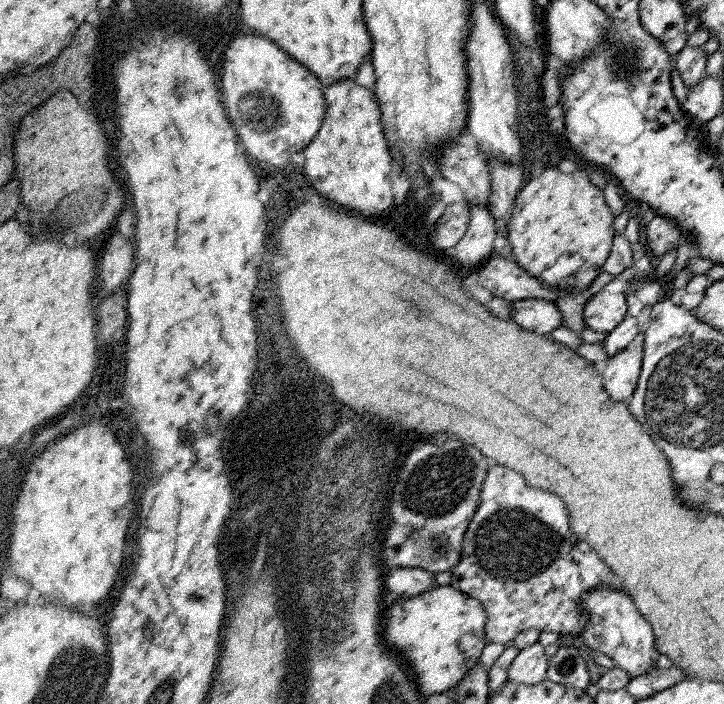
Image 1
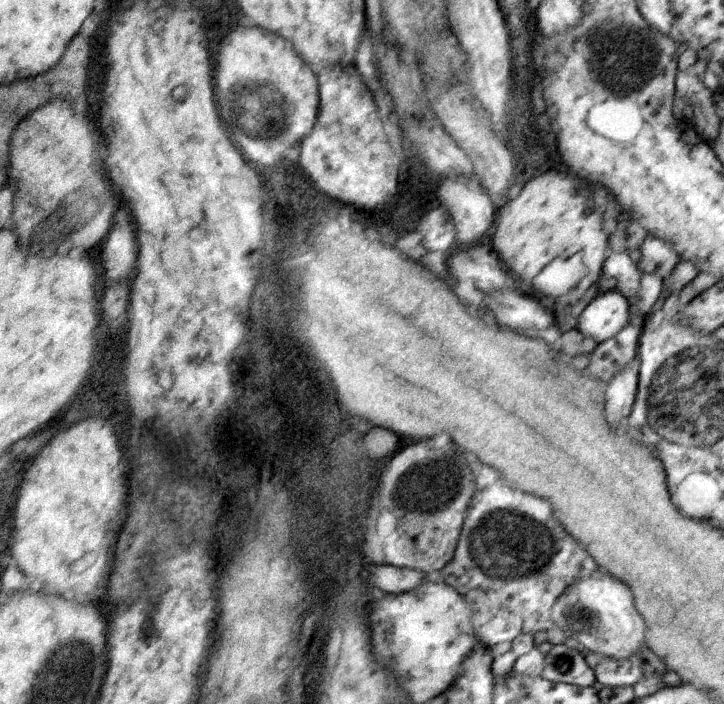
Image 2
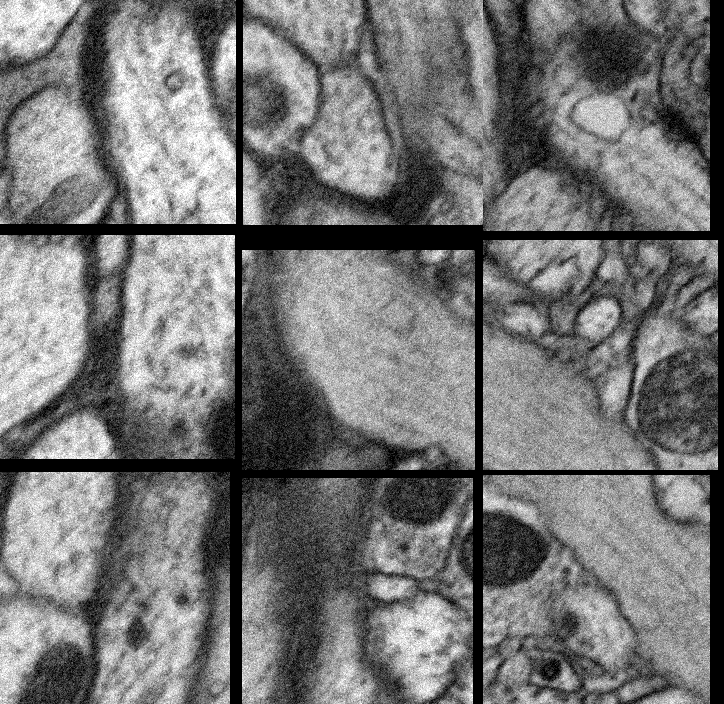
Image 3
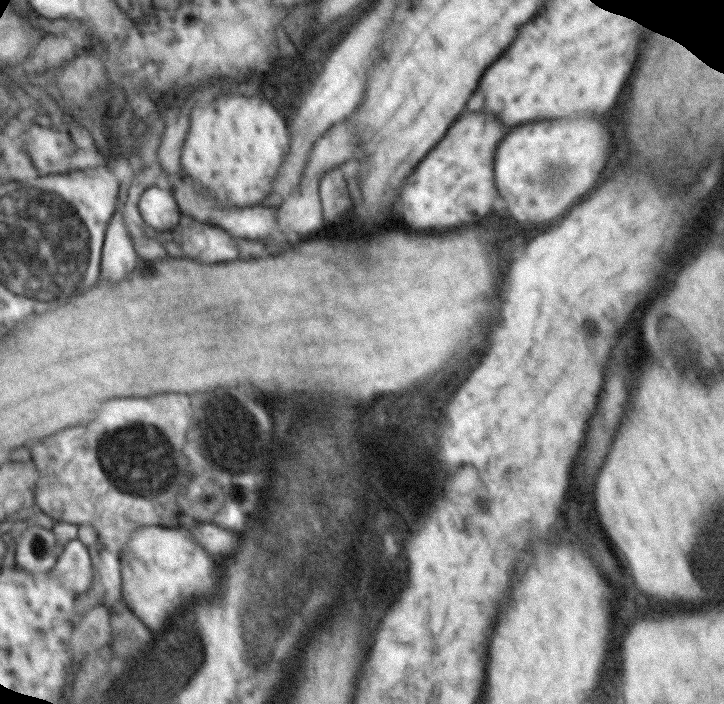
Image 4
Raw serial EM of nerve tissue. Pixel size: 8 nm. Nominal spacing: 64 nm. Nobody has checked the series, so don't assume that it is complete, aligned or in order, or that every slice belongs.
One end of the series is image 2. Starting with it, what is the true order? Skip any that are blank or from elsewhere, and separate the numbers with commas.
2, 3, 1, 4

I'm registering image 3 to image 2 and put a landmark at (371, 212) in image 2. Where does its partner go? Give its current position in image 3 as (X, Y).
(372, 202)

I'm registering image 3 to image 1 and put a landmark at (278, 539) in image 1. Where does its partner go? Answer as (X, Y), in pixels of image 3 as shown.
(268, 547)

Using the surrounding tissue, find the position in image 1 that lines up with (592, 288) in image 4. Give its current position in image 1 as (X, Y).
(181, 195)

